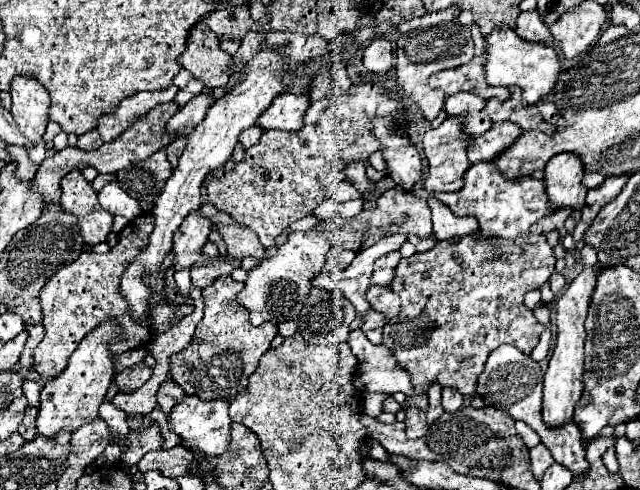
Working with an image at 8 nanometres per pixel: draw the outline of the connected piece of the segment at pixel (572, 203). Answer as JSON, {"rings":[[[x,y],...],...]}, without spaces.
{"rings":[[[557,154],[545,166],[545,186],[549,206],[581,210],[587,188],[581,184],[583,164],[573,154]]]}

